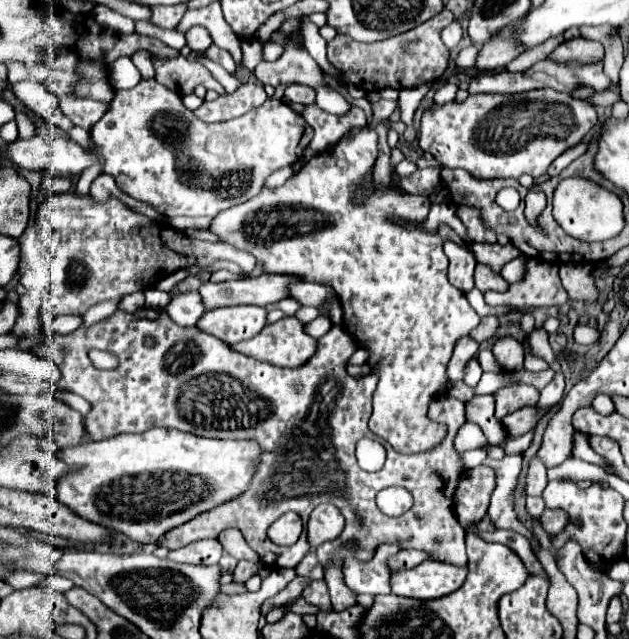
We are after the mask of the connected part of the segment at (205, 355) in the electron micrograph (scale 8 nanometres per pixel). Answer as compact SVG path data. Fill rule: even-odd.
M141 308L133 316L117 310L109 320L103 320L91 328L81 328L67 336L53 334L49 342L35 346L33 352L57 362L57 366L61 368L59 386L63 390L75 392L91 402L93 410L85 416L85 428L91 440L105 440L123 432L145 432L153 426L169 426L169 428L185 430L197 436L205 436L205 438L259 442L259 446L263 448L261 464L257 468L257 474L253 476L251 488L243 496L223 506L217 506L205 514L199 514L197 518L193 518L191 522L179 528L169 530L159 540L159 544L167 546L169 550L187 546L201 538L217 538L219 532L223 532L225 528L237 528L243 532L247 544L259 554L263 564L271 568L275 566L295 568L303 560L303 556L309 552L307 534L303 532L303 538L299 538L297 544L293 544L293 548L279 548L277 544L269 540L267 528L285 512L297 512L303 518L303 524L307 524L307 518L315 506L319 506L321 502L331 502L345 516L345 530L337 540L321 544L315 552L325 570L325 582L329 586L331 606L335 612L357 604L357 594L349 590L347 584L343 582L341 564L345 556L357 558L357 560L371 560L381 544L397 544L399 548L417 548L417 550L431 552L431 556L441 562L467 566L465 530L459 526L457 516L455 516L455 492L457 492L459 478L465 472L465 466L459 458L459 452L453 446L457 430L467 422L465 402L453 398L451 394L435 396L431 400L431 420L437 420L449 426L447 438L431 452L399 454L393 448L389 448L389 444L381 442L387 448L385 466L373 474L361 470L355 458L355 444L361 438L375 438L371 430L367 428L367 422L371 416L371 396L377 388L377 376L369 374L365 378L353 378L347 374L345 364L355 352L355 342L345 332L343 326L335 324L323 338L319 338L319 348L317 348L315 358L309 360L301 368L279 368L267 362L253 360L241 352L235 352L223 340L217 340L215 336L201 332L197 326L179 326L169 318L165 310L153 310L153 308ZM145 336L153 336L157 344L153 348L145 348L143 346ZM91 348L113 352L119 358L119 366L115 370L97 370L87 358L87 350ZM391 484L399 484L407 488L415 498L411 510L399 518L389 518L381 514L375 504L377 492Z

